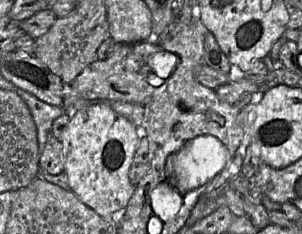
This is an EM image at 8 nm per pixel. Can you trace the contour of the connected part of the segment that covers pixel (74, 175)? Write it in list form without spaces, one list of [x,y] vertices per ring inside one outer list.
[[[91,101],[75,112],[65,113],[69,114],[70,121],[60,141],[65,159],[64,173],[68,178],[69,189],[96,213],[110,217],[118,210],[126,208],[136,188],[129,179],[129,170],[139,142],[139,129],[127,118],[116,113],[108,102]]]

